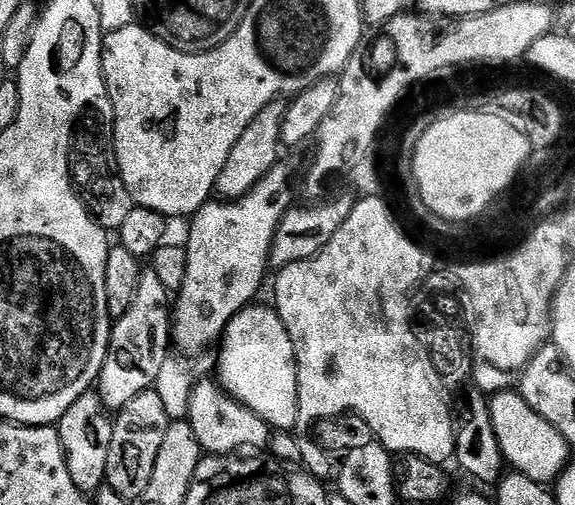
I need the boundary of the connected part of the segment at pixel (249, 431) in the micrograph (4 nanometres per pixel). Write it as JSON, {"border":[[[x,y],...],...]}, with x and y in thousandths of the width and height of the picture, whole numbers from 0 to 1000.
{"border":[[[377,756],[344,758],[332,770],[323,790],[322,828],[341,857],[358,901],[405,903],[419,885],[456,885],[468,879],[473,850],[442,814],[435,814],[410,792],[400,788]]]}

